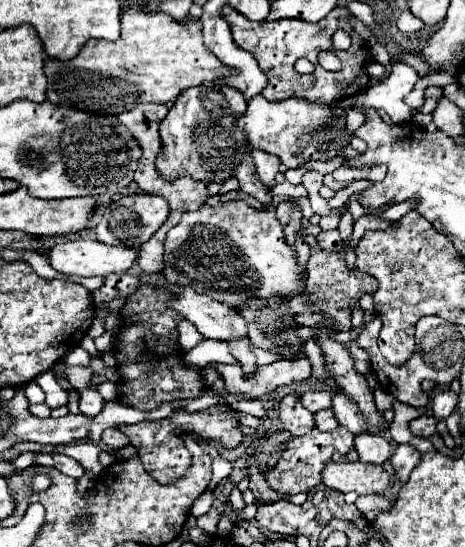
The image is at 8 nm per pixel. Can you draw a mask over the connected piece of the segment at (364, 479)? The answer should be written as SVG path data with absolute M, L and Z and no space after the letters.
M354 460L354 462L330 462L322 470L322 482L328 488L340 490L340 492L352 492L354 490L358 494L384 494L388 484L390 484L390 474L378 464L364 464L360 460Z

